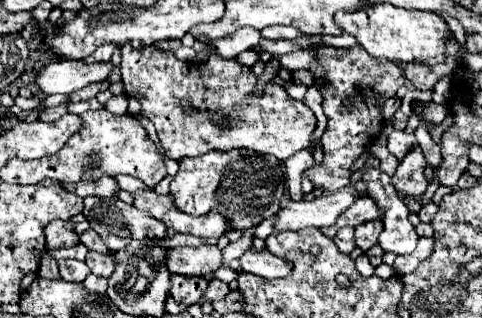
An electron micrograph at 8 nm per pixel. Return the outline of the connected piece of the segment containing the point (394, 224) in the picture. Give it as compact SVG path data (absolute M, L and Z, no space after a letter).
M370 169L364 173L362 181L366 183L370 197L382 211L382 233L378 237L378 243L384 251L392 251L396 255L412 253L416 249L416 229L408 221L410 209L404 205L404 201L398 197L394 185L390 183L390 177L384 175L380 169Z

